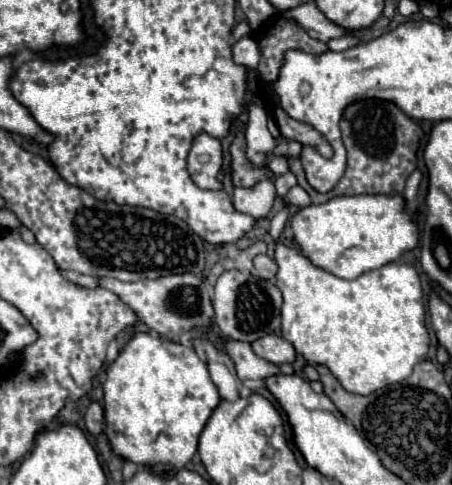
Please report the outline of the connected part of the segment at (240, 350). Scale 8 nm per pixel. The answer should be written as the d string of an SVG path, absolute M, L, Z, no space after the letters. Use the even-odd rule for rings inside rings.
M226 338L222 342L222 352L226 352L234 360L238 378L256 378L256 380L262 380L266 376L272 376L272 374L280 372L274 364L258 358L250 350L248 342L238 342L238 340Z

